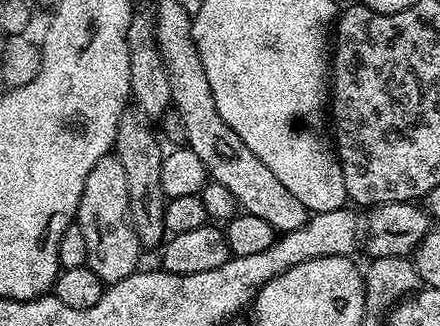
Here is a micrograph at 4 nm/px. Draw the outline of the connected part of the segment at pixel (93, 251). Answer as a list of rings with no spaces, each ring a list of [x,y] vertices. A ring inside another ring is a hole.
[[[109,153],[90,169],[90,177],[86,177],[86,185],[82,189],[80,204],[74,220],[86,237],[87,266],[98,273],[105,285],[111,285],[130,277],[141,266],[140,238],[132,230],[128,217],[128,190],[126,189],[126,172],[122,169],[122,161],[118,161],[115,153]]]

